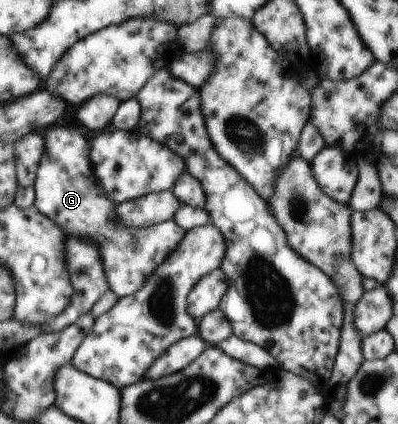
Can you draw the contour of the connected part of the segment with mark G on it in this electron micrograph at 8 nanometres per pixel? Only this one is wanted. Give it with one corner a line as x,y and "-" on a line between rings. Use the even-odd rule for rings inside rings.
59,125
49,128
49,133
44,131
43,135
45,151
33,185
36,193
34,206
69,236
88,240
97,246
110,289
119,298
133,295
143,287
145,280
148,281
148,275
176,250
185,231
173,220
146,228
116,225
117,213
110,210
114,201
107,194
103,195
98,184
91,165
89,141
79,131

